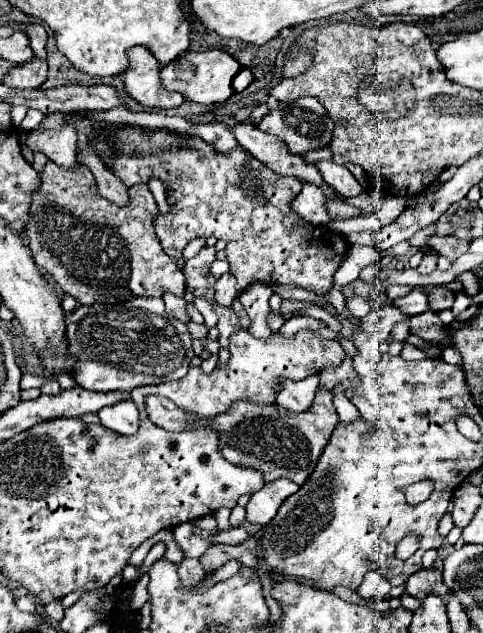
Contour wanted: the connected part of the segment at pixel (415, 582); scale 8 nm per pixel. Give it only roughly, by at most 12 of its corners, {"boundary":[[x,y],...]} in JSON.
{"boundary":[[421,569],[407,579],[409,595],[423,599],[449,593],[441,571]]}

